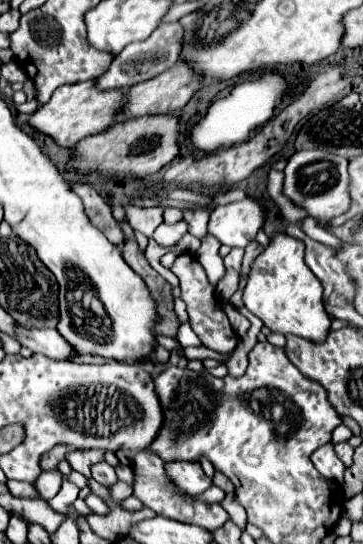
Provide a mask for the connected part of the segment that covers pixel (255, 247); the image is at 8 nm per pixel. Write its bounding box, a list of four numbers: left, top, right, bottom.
[241,242,263,278]

